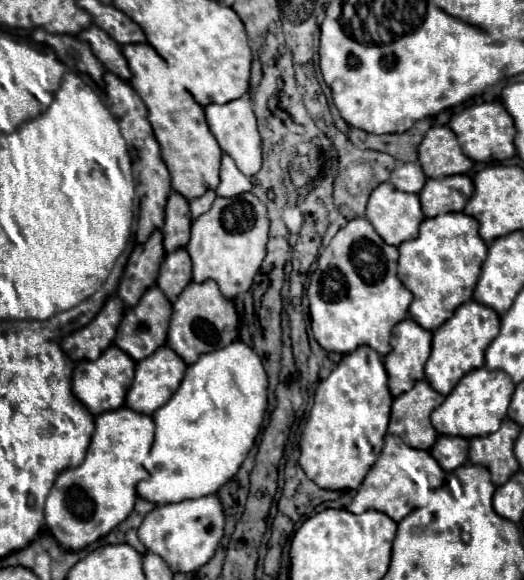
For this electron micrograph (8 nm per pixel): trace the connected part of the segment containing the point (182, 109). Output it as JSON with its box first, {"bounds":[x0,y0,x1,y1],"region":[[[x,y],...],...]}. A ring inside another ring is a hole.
{"bounds":[122,44,222,200],"region":[[[128,44],[122,48],[126,60],[128,60],[128,66],[130,66],[130,72],[132,72],[132,88],[138,92],[138,96],[144,100],[146,108],[148,108],[148,120],[152,124],[152,130],[154,130],[154,136],[162,148],[162,160],[172,176],[172,188],[182,194],[186,200],[192,200],[192,198],[198,198],[202,196],[206,190],[216,190],[218,186],[218,168],[220,168],[220,158],[222,158],[222,150],[218,146],[218,142],[214,140],[212,132],[208,130],[208,124],[206,124],[206,118],[204,118],[204,108],[190,96],[190,92],[186,88],[178,88],[178,84],[166,84],[168,80],[164,80],[164,68],[162,68],[162,60],[154,58],[158,56],[156,50],[150,46],[150,44]]]}

